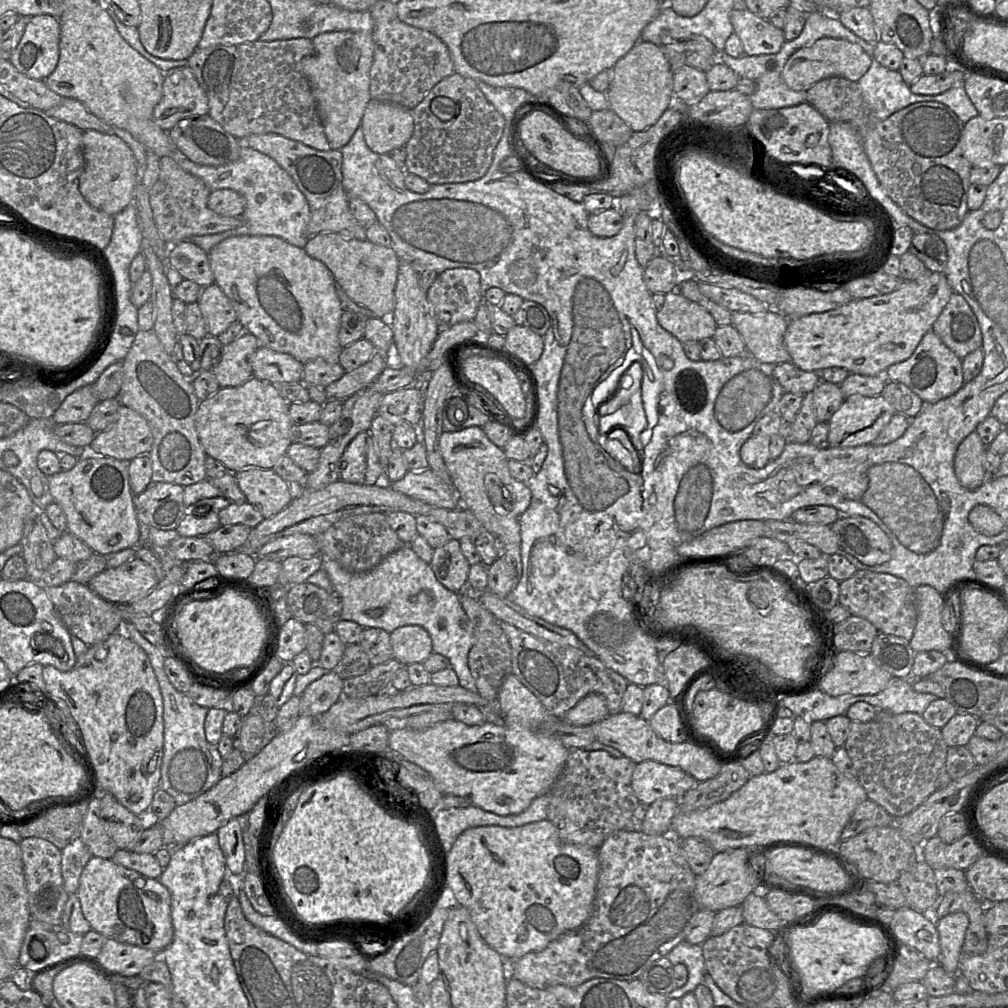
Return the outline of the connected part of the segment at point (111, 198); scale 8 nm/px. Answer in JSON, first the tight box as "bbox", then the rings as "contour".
{"bbox":[79,130,140,216],"contour":[[[86,130],[82,136],[85,166],[79,178],[79,191],[94,208],[115,216],[133,202],[140,170],[131,149],[112,133]]]}

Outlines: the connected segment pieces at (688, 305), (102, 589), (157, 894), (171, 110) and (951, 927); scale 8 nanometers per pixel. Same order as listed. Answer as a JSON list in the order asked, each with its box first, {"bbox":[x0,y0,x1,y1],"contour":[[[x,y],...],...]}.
[{"bbox":[656,290,717,343],"contour":[[[677,290],[665,295],[665,302],[657,311],[656,317],[661,327],[681,343],[713,338],[717,327],[707,310],[682,296]]]},{"bbox":[88,557,158,604],"contour":[[[134,557],[116,568],[106,568],[95,575],[88,587],[110,603],[123,604],[143,598],[158,582],[153,568]]]},{"bbox":[76,856,173,953],"contour":[[[92,856],[80,875],[76,895],[91,930],[107,939],[156,953],[164,950],[173,940],[171,895],[158,879],[123,867],[111,859]]]},{"bbox":[153,66,208,131],"contour":[[[188,66],[177,67],[164,74],[162,97],[153,111],[153,121],[169,131],[187,118],[208,115],[208,99]]]},{"bbox":[936,912,968,975],"contour":[[[963,912],[952,913],[936,920],[940,942],[939,965],[948,974],[956,975],[959,972],[968,923],[968,917]]]}]

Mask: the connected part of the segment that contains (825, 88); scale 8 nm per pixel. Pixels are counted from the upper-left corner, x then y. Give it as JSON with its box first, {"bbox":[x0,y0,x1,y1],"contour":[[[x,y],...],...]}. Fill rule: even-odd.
{"bbox":[807,77,972,230],"contour":[[[829,77],[815,83],[807,91],[807,102],[829,122],[848,122],[856,129],[879,183],[907,215],[935,230],[951,230],[961,224],[969,211],[967,198],[972,166],[963,155],[964,123],[948,106],[940,102],[918,102],[880,120],[864,101],[858,83],[843,77]]]}

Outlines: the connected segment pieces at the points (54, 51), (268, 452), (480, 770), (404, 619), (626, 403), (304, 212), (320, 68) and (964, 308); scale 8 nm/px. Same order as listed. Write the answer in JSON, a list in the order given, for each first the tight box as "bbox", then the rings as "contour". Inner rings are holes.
[{"bbox":[10,14,60,80],"contour":[[[47,14],[31,17],[10,62],[27,77],[45,80],[58,64],[60,32],[58,18]]]},{"bbox":[195,376,301,473],"contour":[[[254,376],[240,386],[220,388],[212,396],[208,397],[203,401],[200,401],[199,406],[197,408],[196,415],[195,415],[195,427],[196,427],[199,441],[206,455],[209,455],[217,459],[218,461],[220,461],[226,467],[227,471],[230,471],[232,473],[236,473],[240,470],[246,469],[249,466],[257,466],[263,469],[272,469],[276,464],[276,462],[282,456],[285,456],[287,454],[287,450],[289,446],[292,444],[293,425],[301,425],[301,424],[293,423],[289,414],[289,406],[290,406],[290,402],[288,402],[288,400],[282,396],[282,394],[277,388],[277,385],[274,385],[267,381],[263,381]]]},{"bbox":[388,673,609,815],"contour":[[[512,673],[504,678],[498,690],[497,701],[504,719],[503,726],[489,722],[477,726],[468,726],[455,719],[439,722],[423,730],[391,725],[388,748],[390,752],[401,755],[427,771],[443,795],[463,797],[469,800],[473,806],[496,815],[516,815],[526,810],[535,798],[548,794],[564,769],[570,753],[570,750],[560,740],[538,731],[541,723],[550,719],[562,719],[574,726],[590,726],[609,716],[605,698],[600,694],[591,693],[582,698],[562,718],[555,717]]]},{"bbox":[305,545,478,693],"contour":[[[404,545],[397,551],[386,556],[377,566],[365,573],[350,573],[336,561],[321,557],[322,569],[319,569],[305,582],[314,584],[328,593],[336,592],[342,600],[341,620],[353,621],[364,628],[381,628],[391,633],[398,627],[418,625],[424,628],[432,641],[432,651],[449,659],[451,668],[455,671],[459,686],[478,693],[474,678],[468,666],[468,653],[475,643],[474,628],[459,600],[459,593],[445,588],[436,578],[430,565],[420,559],[411,549]],[[439,620],[445,620],[445,627],[440,628]]]},{"bbox":[599,385,647,455],"contour":[[[641,385],[638,392],[623,400],[620,408],[607,409],[599,416],[600,437],[604,435],[603,432],[624,430],[629,437],[627,448],[634,448],[642,455],[644,446],[641,444],[640,434],[647,427],[647,419],[643,408]]]},{"bbox":[177,144,311,254],"contour":[[[242,144],[239,158],[221,166],[199,165],[182,155],[179,155],[177,160],[183,170],[202,180],[211,192],[230,189],[241,194],[246,200],[244,212],[240,215],[240,227],[218,234],[186,239],[207,254],[224,239],[242,235],[276,236],[299,248],[304,248],[307,244],[309,237],[306,235],[306,227],[311,219],[309,203],[293,178],[268,155]],[[287,194],[292,195],[292,201],[285,199]]]},{"bbox":[301,32,373,150],"contour":[[[325,32],[312,39],[314,52],[301,61],[301,70],[310,83],[317,111],[332,150],[342,149],[360,126],[370,96],[370,69],[373,63],[372,33]]]},{"bbox":[932,292,982,359],"contour":[[[956,292],[950,296],[932,330],[961,359],[982,347],[978,319],[964,297]]]}]

